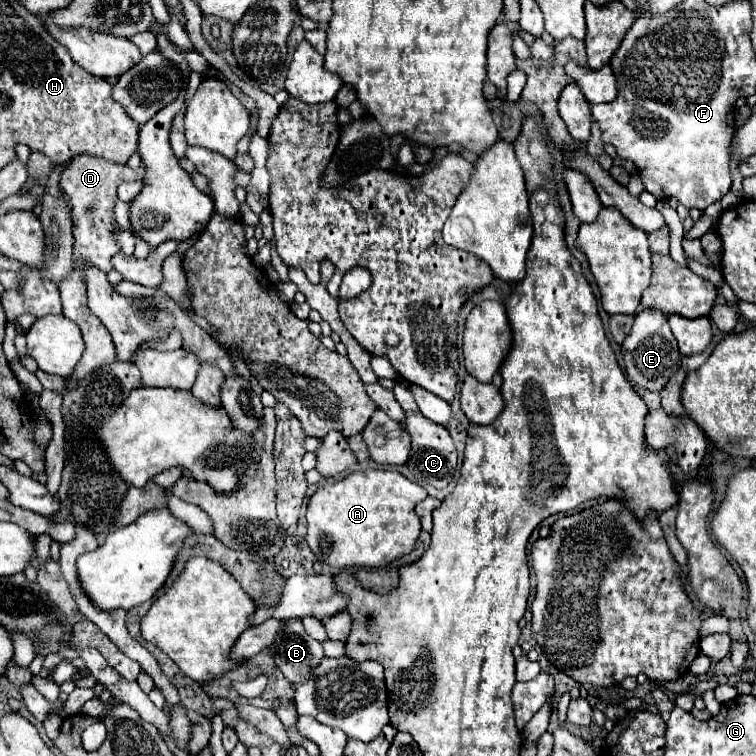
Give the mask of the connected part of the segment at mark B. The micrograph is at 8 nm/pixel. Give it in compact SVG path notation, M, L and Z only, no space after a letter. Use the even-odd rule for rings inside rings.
M289 618L273 640L273 658L283 676L295 684L307 680L309 672L321 662L323 648L305 630L301 620Z

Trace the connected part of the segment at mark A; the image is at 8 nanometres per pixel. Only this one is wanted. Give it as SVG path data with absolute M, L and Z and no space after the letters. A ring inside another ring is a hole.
M359 470L347 478L321 486L307 504L307 544L319 562L333 568L379 568L391 564L395 558L409 554L419 538L421 522L415 514L415 504L425 500L427 492L419 484L407 480L399 472L391 470Z

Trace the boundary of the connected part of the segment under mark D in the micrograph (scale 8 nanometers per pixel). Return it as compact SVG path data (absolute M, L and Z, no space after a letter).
M79 154L65 166L65 172L61 174L61 180L59 180L59 188L71 208L75 260L89 260L103 272L109 272L113 268L109 260L113 254L119 252L119 244L111 238L111 228L115 224L115 216L113 216L113 204L117 198L115 188L123 180L141 180L141 178L143 178L143 168L131 170L127 166L107 162L91 154Z

